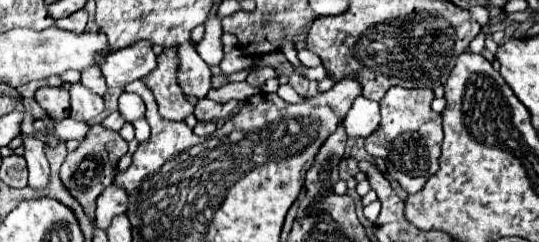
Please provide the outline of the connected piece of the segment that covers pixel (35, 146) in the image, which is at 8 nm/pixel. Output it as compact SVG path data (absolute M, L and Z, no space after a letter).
M20 133L22 145L24 145L24 157L28 161L28 185L34 189L40 189L48 183L48 175L50 175L50 167L44 155L44 143L36 137L36 135L26 135Z

